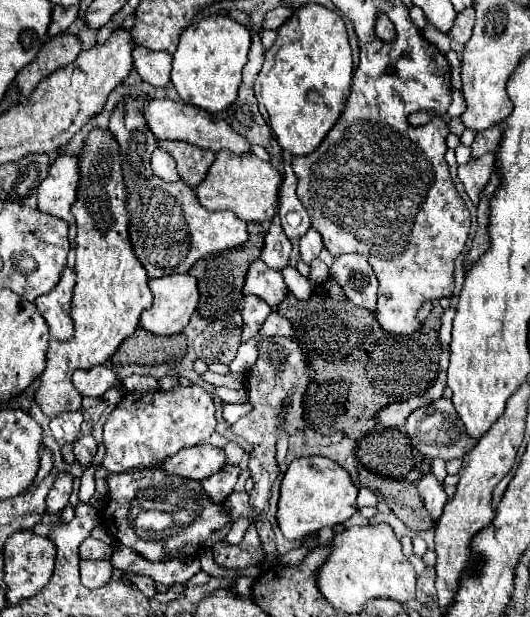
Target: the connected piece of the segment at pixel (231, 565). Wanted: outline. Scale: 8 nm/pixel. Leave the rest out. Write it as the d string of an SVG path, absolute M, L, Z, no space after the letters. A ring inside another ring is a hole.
M255 526L247 528L241 544L227 544L227 542L217 542L213 548L213 558L221 568L227 570L243 570L249 566L259 564L263 552L261 552L261 542L257 536Z

